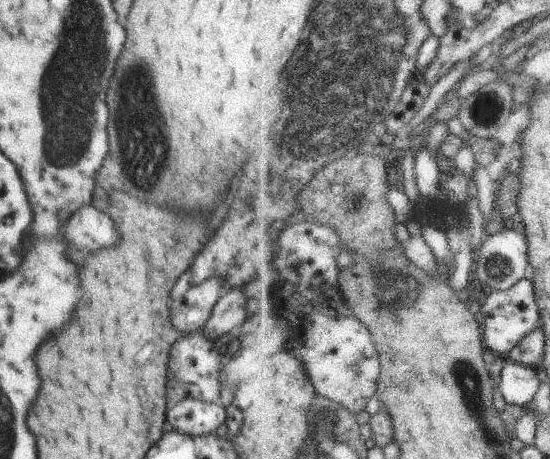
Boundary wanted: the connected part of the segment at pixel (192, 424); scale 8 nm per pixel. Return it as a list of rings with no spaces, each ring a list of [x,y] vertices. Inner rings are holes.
[[[184,399],[173,405],[167,411],[167,421],[164,423],[165,431],[171,429],[173,432],[187,434],[188,436],[202,436],[216,433],[217,427],[225,426],[226,410],[225,403],[207,403],[194,399]]]

